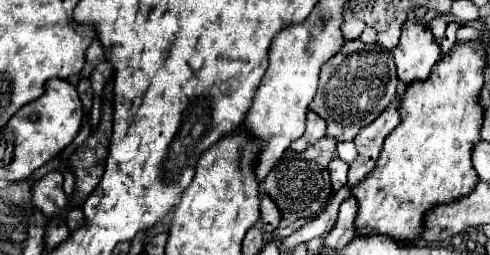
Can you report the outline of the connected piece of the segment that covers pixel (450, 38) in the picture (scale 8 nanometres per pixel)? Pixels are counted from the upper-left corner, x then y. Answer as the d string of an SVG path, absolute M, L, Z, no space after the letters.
M450 22L450 24L446 26L444 36L440 38L440 46L442 46L442 52L444 52L444 54L448 54L450 48L456 44L456 28L458 28L458 26L460 26L458 22Z

